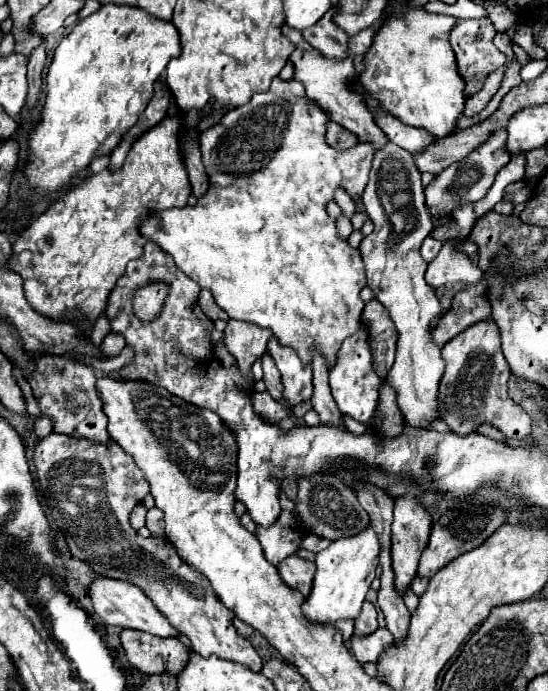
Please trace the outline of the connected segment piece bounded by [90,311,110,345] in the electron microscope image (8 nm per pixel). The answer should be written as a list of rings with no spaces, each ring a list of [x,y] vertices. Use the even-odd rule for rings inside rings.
[[[102,311],[100,317],[98,317],[98,321],[96,321],[96,325],[94,325],[94,329],[92,329],[92,333],[90,333],[90,339],[94,339],[94,343],[100,345],[102,339],[108,333],[110,333],[110,323],[108,323],[108,317],[106,317],[106,311]]]

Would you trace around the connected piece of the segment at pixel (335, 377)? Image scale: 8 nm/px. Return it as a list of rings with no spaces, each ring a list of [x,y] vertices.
[[[362,325],[358,335],[352,335],[350,339],[346,339],[346,343],[342,343],[342,349],[338,353],[338,363],[330,371],[332,395],[334,395],[336,403],[338,403],[338,409],[344,415],[350,415],[352,419],[366,425],[372,419],[374,411],[376,411],[380,385],[382,385],[382,379],[372,369],[372,355],[370,355],[368,343],[366,343],[366,327]]]

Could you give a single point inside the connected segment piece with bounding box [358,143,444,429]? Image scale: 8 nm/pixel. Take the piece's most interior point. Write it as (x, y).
(394, 197)

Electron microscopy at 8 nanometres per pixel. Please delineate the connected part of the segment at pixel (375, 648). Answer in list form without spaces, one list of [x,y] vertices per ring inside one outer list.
[[[378,629],[368,637],[352,637],[352,653],[358,663],[378,663],[380,655],[392,641],[394,639],[388,629]]]

